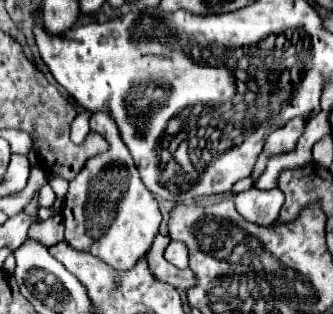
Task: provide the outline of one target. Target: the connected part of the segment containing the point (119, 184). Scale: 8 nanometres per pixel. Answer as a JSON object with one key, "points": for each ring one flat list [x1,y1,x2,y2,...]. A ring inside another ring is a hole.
{"points":[[93,113,91,131,103,135,109,143,109,149,101,155,89,157,85,167,69,183,65,207,61,211,65,241,79,251,91,251,91,255,103,259,117,271,129,271,139,259,147,255,157,235,161,213,155,197,143,185,129,149,123,145,117,125,109,113]]}

